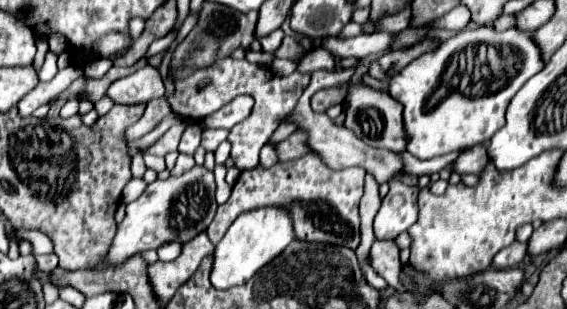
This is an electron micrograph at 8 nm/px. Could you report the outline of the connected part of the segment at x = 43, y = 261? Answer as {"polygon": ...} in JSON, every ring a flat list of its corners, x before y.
{"polygon":[[54,253,35,256,37,267,44,272,51,272,58,266,58,257]]}

